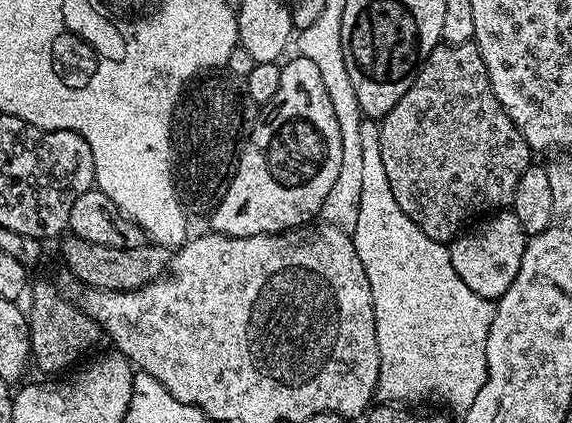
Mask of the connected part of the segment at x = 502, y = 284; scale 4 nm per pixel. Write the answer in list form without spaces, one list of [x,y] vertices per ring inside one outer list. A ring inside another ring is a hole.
[[[510,210],[496,211],[480,219],[475,226],[472,232],[464,231],[450,241],[453,270],[461,274],[461,282],[465,282],[473,294],[495,302],[509,286],[513,286],[513,278],[517,278],[517,270],[521,270],[521,254],[525,254],[529,237]]]

